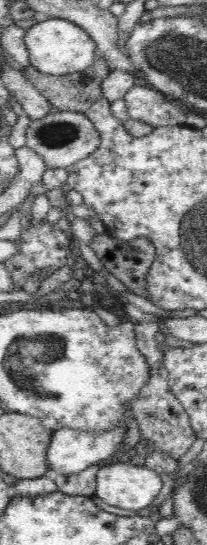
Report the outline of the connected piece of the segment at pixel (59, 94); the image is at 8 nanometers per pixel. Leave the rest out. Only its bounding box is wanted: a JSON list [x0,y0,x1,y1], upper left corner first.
[22,58,112,114]

